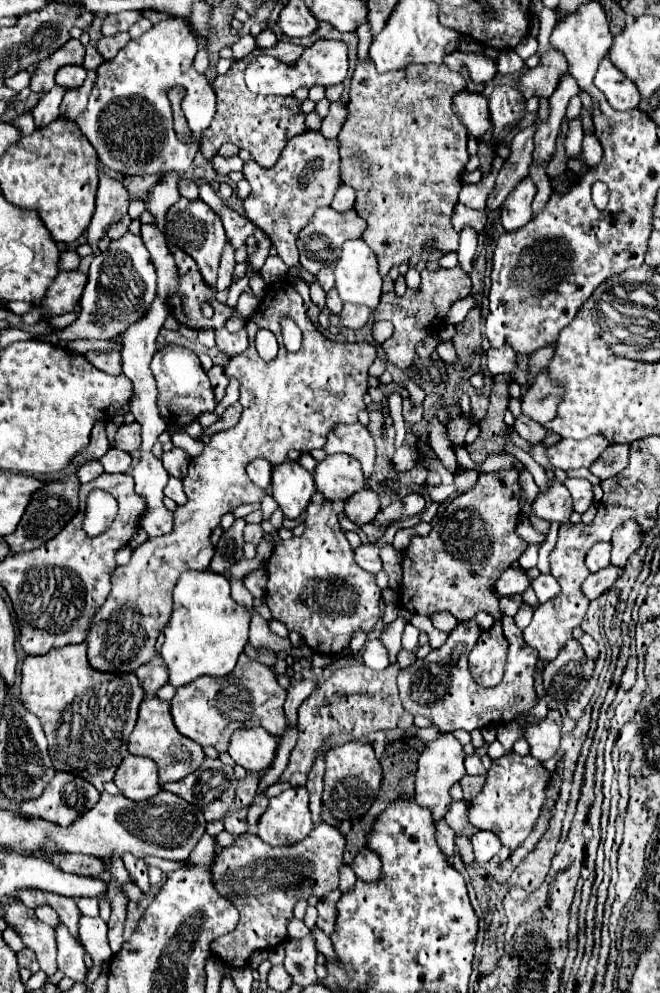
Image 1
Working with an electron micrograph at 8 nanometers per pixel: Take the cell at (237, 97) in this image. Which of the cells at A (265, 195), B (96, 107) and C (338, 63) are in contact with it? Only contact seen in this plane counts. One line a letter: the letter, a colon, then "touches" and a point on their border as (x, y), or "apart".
A: touches (280, 152)
B: touches (213, 115)
C: touches (255, 93)

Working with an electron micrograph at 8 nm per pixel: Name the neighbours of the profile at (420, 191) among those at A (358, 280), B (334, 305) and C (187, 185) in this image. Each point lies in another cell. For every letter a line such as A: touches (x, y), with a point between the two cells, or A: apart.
A: touches (376, 256)
B: apart
C: apart

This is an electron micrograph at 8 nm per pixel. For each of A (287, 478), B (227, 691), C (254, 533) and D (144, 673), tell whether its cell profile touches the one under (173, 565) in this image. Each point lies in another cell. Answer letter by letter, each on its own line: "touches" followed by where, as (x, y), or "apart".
A: touches (281, 462)
B: apart
C: apart
D: touches (144, 663)

